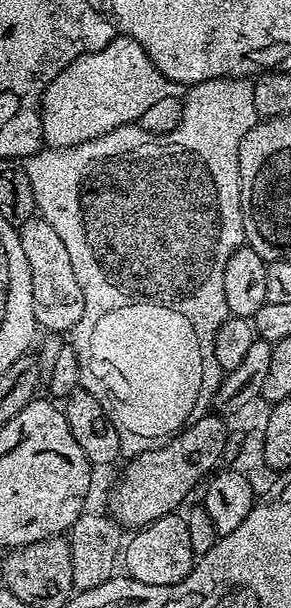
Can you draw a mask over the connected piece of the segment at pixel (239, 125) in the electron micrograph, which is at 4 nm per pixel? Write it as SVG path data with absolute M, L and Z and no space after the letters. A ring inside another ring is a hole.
M213 78L207 82L198 82L185 93L182 122L167 134L153 134L138 124L122 126L106 135L96 136L95 139L72 147L37 150L24 162L28 184L32 184L33 203L37 213L48 224L52 224L52 228L56 228L56 236L64 240L64 248L68 248L68 257L72 260L72 272L76 272L76 284L80 284L84 292L84 312L72 331L72 345L79 362L81 389L87 390L92 396L96 396L96 400L100 400L104 412L108 412L120 436L122 454L126 456L152 450L156 444L161 444L177 434L195 417L194 409L202 398L202 389L207 386L207 391L217 390L224 377L224 371L214 355L214 341L219 328L230 314L228 304L224 300L224 268L232 252L236 252L244 242L238 153L240 140L248 136L250 129L260 119L254 103L254 87L246 78Z

